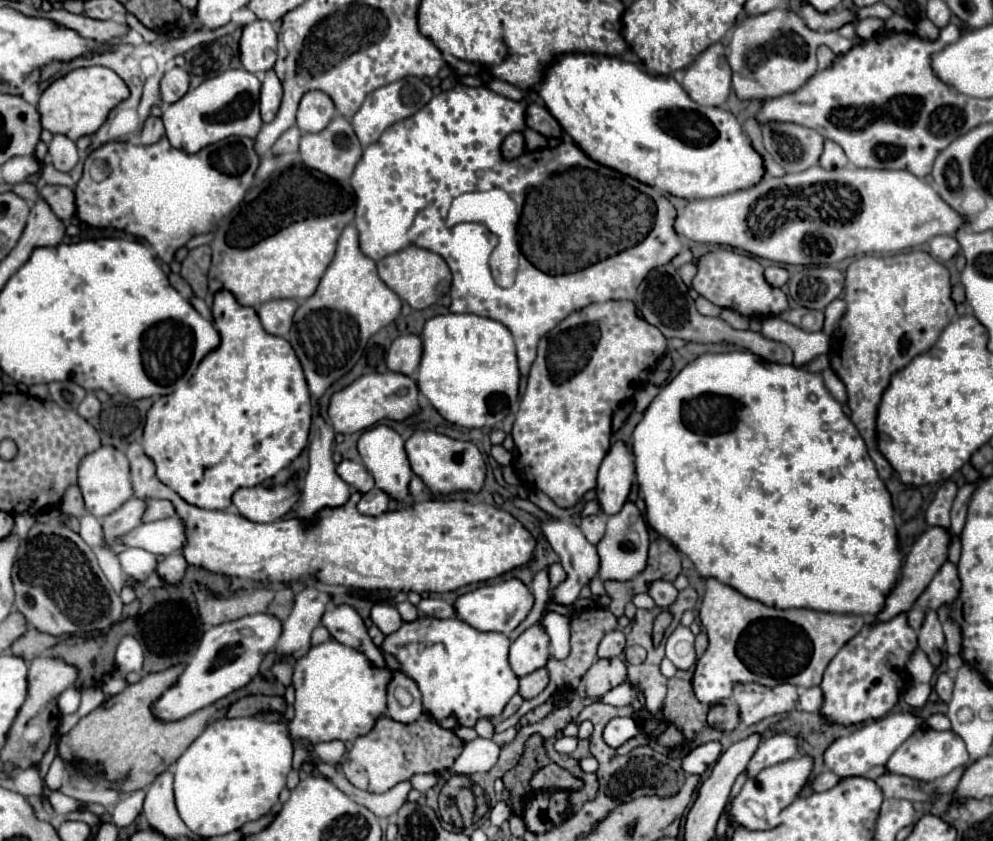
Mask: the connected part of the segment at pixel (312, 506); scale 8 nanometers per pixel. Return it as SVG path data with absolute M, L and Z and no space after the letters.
M316 407L316 413L312 417L312 439L310 439L310 445L308 445L308 461L310 461L310 469L304 477L304 487L302 487L302 497L298 501L298 507L296 507L296 517L300 519L312 519L322 507L340 507L348 501L350 497L350 485L346 485L342 481L342 477L338 477L336 473L336 463L332 459L332 445L334 445L334 429L324 421L324 417L318 413L318 407Z

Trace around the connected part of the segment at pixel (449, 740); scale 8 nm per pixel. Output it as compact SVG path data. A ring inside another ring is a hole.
M380 717L368 735L354 741L352 749L342 761L342 773L358 789L368 793L386 793L396 783L406 781L416 773L444 773L456 761L462 747L464 741L458 739L454 731L442 729L426 717L420 717L410 725Z

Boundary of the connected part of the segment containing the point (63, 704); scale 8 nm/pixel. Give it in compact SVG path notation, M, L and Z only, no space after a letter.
M74 687L66 689L66 691L58 697L58 709L60 709L60 713L62 713L62 715L76 713L78 705L80 705L80 691L78 691L78 689L74 689Z

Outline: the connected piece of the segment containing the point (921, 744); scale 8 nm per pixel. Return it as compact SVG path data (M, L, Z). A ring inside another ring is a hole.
M922 727L914 731L886 761L886 773L898 773L906 777L914 777L918 781L936 781L938 777L948 775L956 767L964 767L970 763L970 755L966 751L964 741L954 731L934 731L930 727Z

